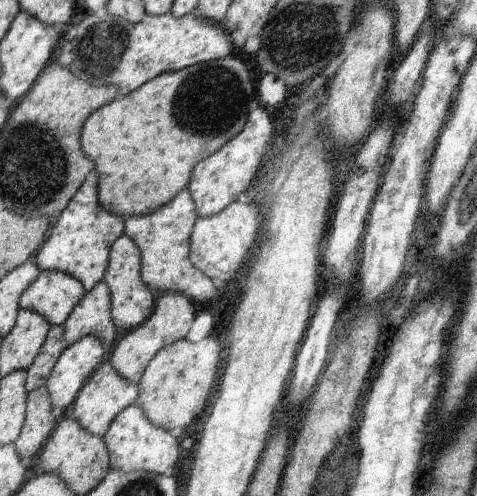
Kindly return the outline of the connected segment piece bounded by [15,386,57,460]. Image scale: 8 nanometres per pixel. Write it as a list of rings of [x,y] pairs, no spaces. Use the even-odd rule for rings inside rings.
[[[43,386],[28,394],[25,427],[15,443],[24,460],[27,454],[35,456],[47,444],[55,426],[57,418],[53,414],[50,389]]]

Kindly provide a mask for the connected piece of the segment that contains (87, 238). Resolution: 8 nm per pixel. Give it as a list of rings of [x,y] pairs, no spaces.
[[[95,170],[77,192],[72,204],[57,218],[51,239],[40,248],[34,260],[42,271],[60,271],[82,281],[87,291],[106,279],[114,242],[125,235],[126,218],[109,212],[99,201],[99,172]]]

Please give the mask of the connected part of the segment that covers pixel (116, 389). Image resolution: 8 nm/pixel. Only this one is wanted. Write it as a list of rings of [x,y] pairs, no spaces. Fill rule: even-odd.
[[[107,359],[86,381],[73,405],[75,417],[97,436],[105,437],[115,417],[127,407],[135,405],[140,395],[140,386],[125,378]]]

